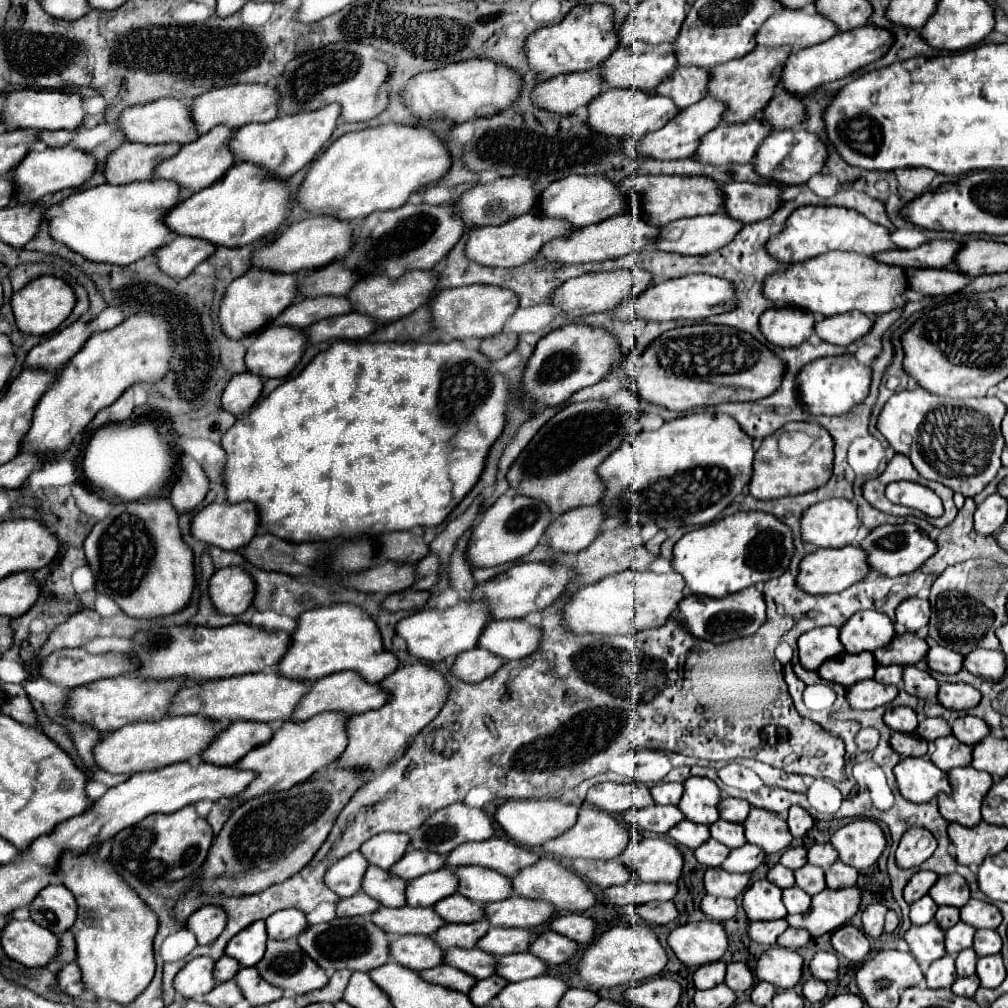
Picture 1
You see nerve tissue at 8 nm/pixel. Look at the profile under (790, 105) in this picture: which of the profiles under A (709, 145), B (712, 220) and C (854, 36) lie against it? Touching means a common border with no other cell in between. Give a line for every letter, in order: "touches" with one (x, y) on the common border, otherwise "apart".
A: touches (766, 122)
B: apart
C: touches (791, 92)

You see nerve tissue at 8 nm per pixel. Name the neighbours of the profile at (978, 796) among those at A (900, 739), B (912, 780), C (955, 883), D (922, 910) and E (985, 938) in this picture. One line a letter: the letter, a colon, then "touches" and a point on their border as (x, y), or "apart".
A: apart
B: touches (949, 784)
C: apart
D: apart
E: apart

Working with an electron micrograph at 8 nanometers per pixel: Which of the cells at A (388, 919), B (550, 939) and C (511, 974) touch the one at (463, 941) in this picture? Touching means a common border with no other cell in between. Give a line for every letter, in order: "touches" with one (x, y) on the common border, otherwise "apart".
A: touches (438, 929)
B: apart
C: apart

